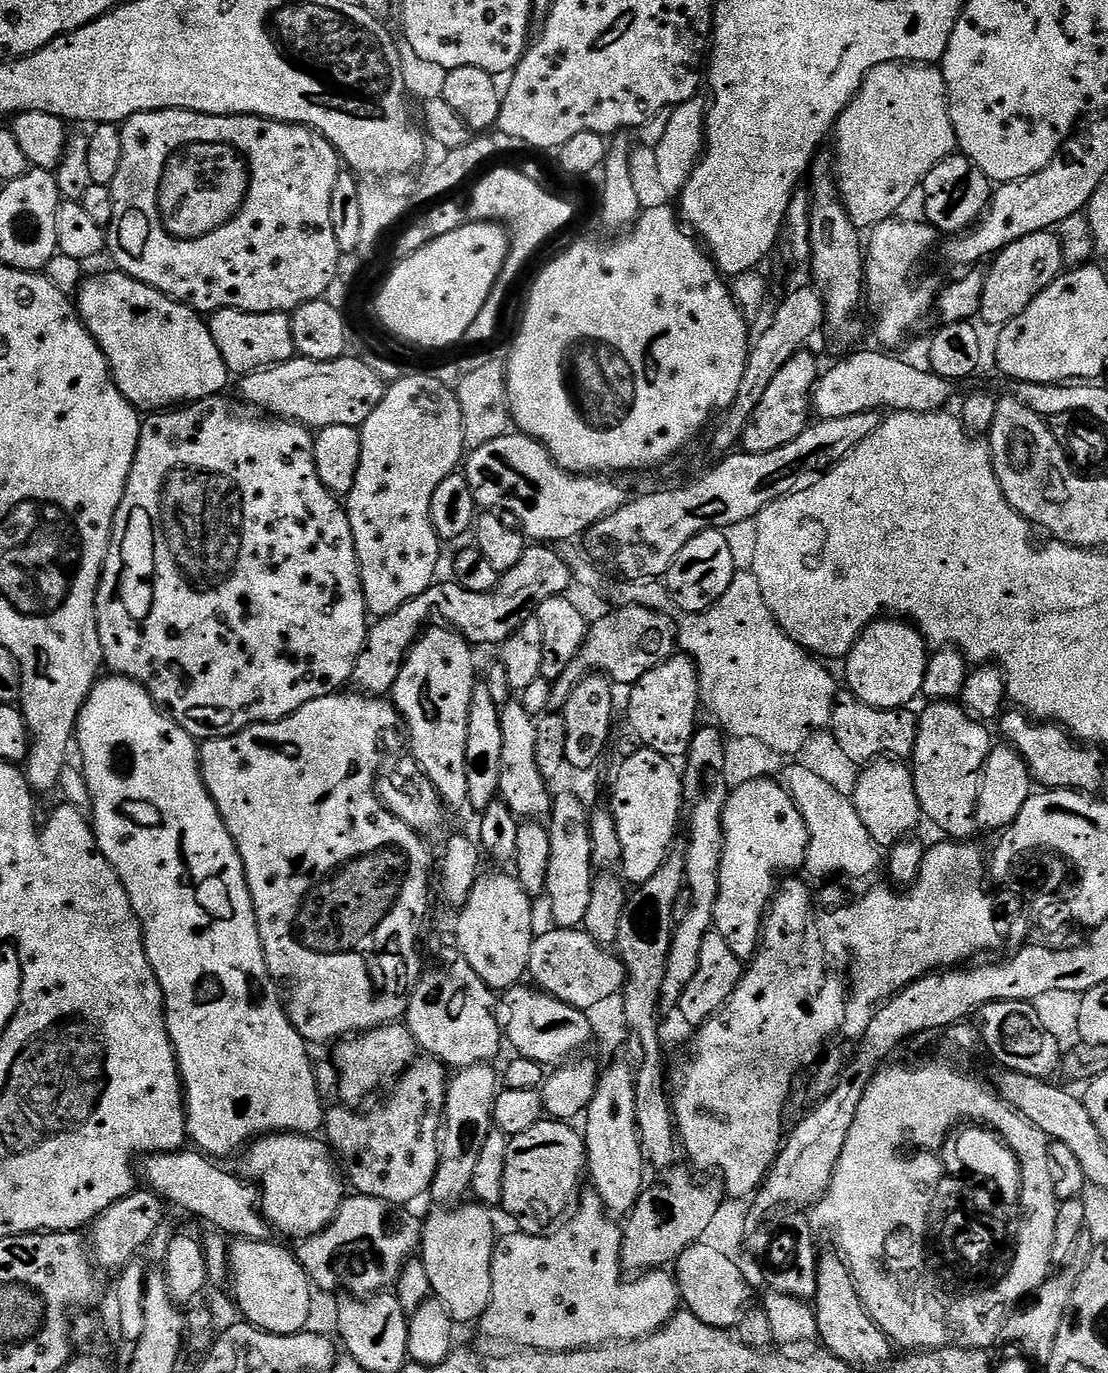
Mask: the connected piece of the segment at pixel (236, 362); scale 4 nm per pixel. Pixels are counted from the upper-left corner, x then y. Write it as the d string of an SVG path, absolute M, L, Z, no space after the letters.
M223 308L211 313L206 323L222 362L226 362L229 373L247 374L261 368L272 368L293 359L297 355L292 333L292 318L286 312L239 312L233 308Z

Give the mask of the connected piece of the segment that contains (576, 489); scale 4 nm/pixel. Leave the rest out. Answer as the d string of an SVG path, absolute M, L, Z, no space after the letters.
M523 434L512 435L499 436L482 446L471 449L467 453L466 463L463 465L462 471L470 482L470 490L474 494L477 505L484 510L495 510L497 513L507 514L519 525L523 535L529 541L575 540L602 518L606 518L611 512L617 512L623 504L628 503L629 493L624 493L623 486L612 481L615 479L605 478L600 474L563 472L552 461L551 454L537 440Z

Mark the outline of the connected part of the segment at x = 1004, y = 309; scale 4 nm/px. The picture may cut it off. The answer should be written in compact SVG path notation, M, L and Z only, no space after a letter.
M1052 230L1026 234L1026 238L1010 242L1010 246L996 253L988 266L978 316L993 330L999 330L1014 318L1018 318L1018 314L1022 314L1022 310L1026 310L1026 306L1030 306L1030 302L1034 302L1034 298L1038 298L1038 294L1042 294L1046 286L1055 282L1056 277L1066 268L1060 240Z

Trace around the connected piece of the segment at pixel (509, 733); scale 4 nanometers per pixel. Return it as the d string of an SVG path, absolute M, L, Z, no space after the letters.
M509 699L500 710L502 722L502 778L499 799L518 818L528 822L540 822L552 815L553 793L548 793L549 781L542 778L534 762L534 718L520 705L519 699Z

